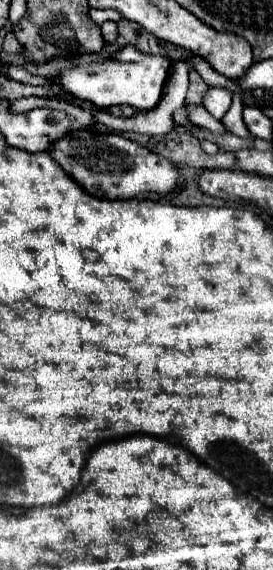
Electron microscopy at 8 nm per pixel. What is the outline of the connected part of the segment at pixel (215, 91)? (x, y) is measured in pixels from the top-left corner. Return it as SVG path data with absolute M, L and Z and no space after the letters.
M211 87L203 99L205 109L215 117L215 119L223 119L223 115L229 111L231 107L231 93L219 87Z

